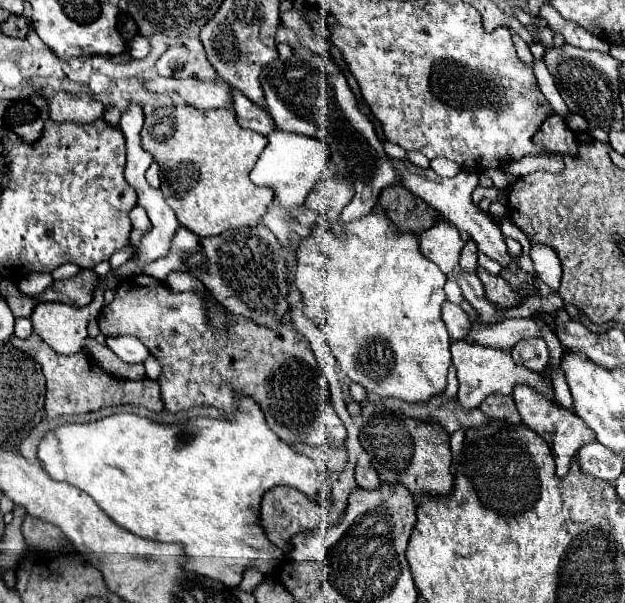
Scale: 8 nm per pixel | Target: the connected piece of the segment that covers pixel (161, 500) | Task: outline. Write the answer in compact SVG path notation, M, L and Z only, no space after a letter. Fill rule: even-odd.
M242 393L236 395L236 411L220 419L196 417L188 423L164 425L134 413L118 413L94 423L66 423L42 439L38 457L52 479L66 481L86 491L120 527L146 539L182 543L188 555L186 569L218 579L226 583L226 587L240 585L248 567L268 575L284 563L286 553L268 541L260 525L260 501L268 489L288 485L302 489L324 507L330 505L330 493L322 487L320 467L310 457L296 453L286 441L278 439L268 427L260 405Z

